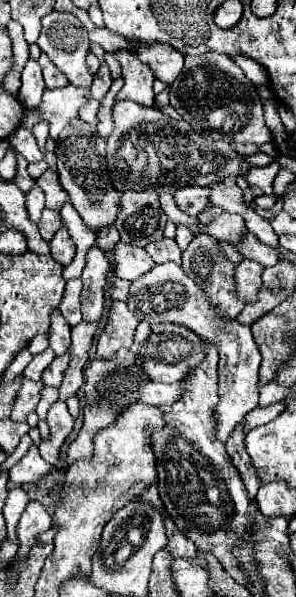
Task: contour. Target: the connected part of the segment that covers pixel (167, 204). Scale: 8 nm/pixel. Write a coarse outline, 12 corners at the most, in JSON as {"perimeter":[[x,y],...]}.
{"perimeter":[[172,194],[160,196],[164,214],[174,224],[198,226],[196,218],[182,214]]}

